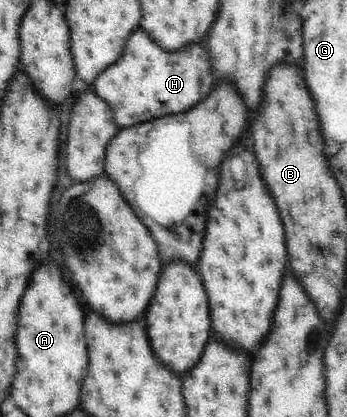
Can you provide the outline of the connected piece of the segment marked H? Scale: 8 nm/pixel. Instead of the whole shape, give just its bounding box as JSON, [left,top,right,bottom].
[93,28,214,128]

